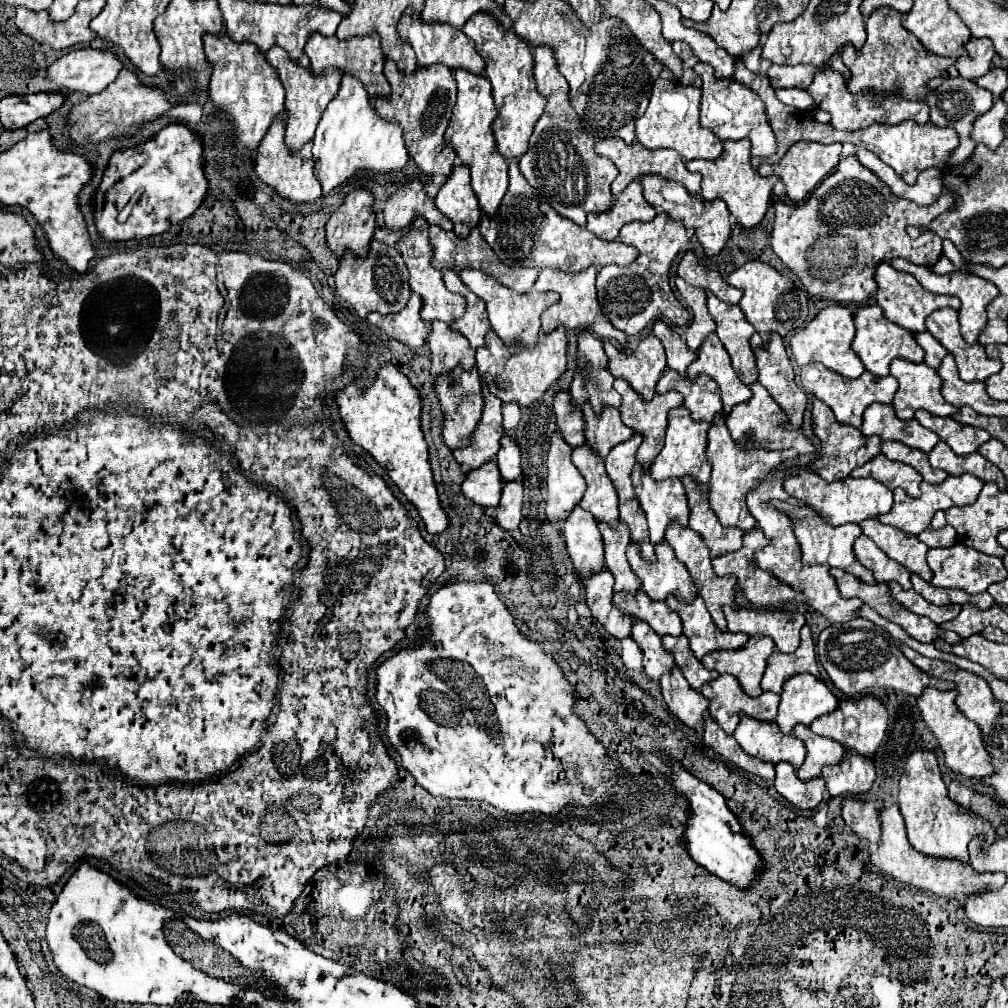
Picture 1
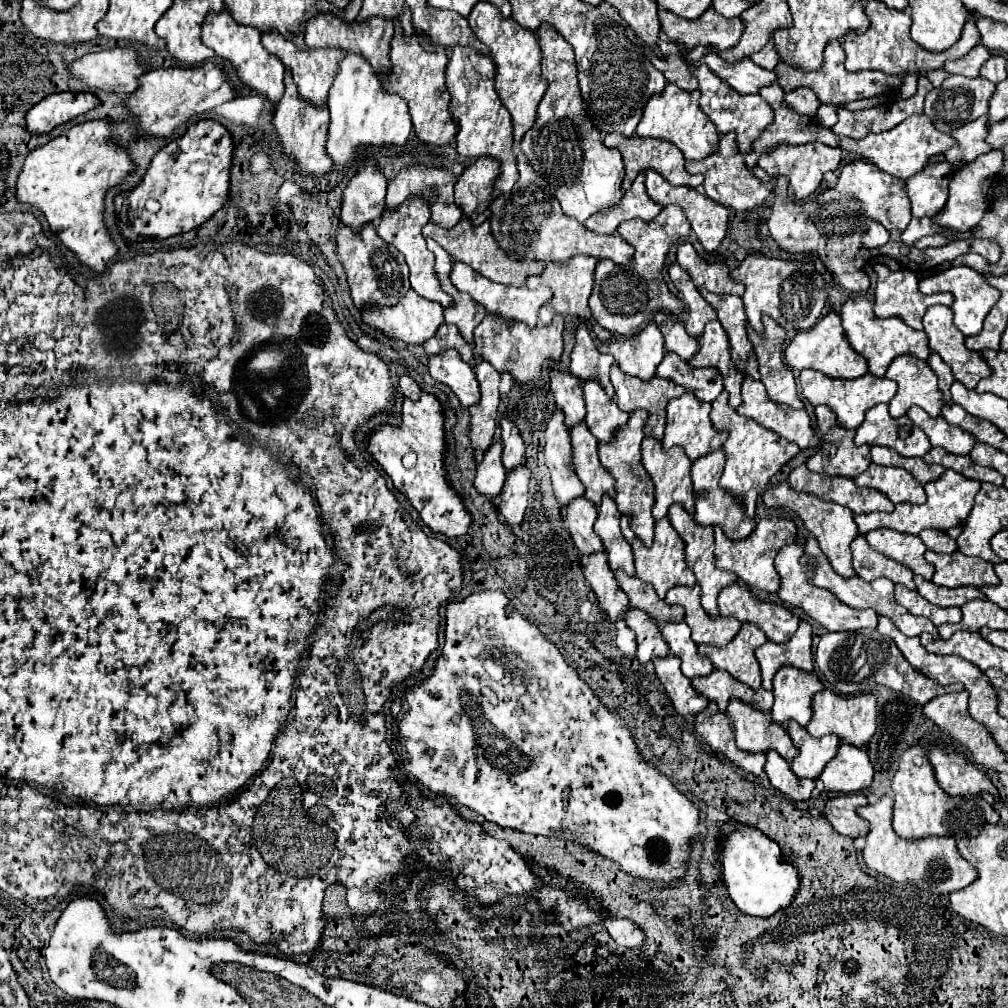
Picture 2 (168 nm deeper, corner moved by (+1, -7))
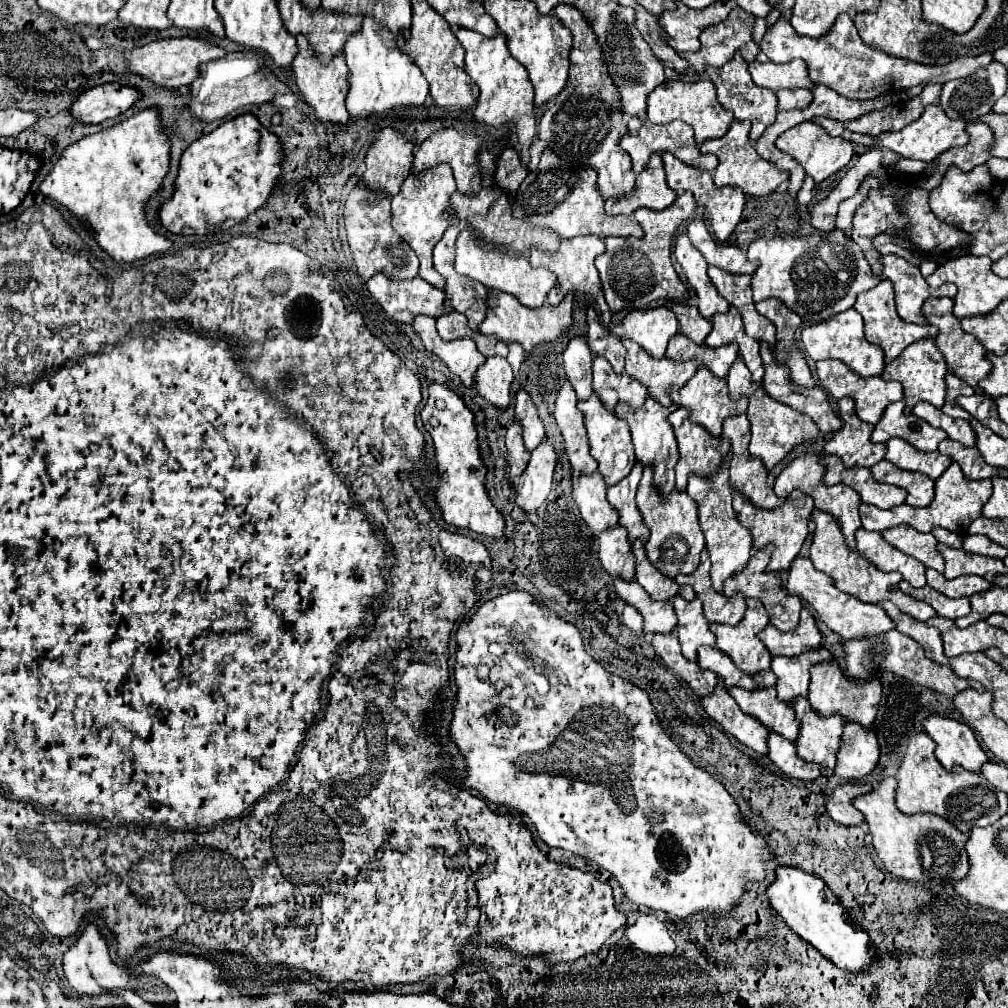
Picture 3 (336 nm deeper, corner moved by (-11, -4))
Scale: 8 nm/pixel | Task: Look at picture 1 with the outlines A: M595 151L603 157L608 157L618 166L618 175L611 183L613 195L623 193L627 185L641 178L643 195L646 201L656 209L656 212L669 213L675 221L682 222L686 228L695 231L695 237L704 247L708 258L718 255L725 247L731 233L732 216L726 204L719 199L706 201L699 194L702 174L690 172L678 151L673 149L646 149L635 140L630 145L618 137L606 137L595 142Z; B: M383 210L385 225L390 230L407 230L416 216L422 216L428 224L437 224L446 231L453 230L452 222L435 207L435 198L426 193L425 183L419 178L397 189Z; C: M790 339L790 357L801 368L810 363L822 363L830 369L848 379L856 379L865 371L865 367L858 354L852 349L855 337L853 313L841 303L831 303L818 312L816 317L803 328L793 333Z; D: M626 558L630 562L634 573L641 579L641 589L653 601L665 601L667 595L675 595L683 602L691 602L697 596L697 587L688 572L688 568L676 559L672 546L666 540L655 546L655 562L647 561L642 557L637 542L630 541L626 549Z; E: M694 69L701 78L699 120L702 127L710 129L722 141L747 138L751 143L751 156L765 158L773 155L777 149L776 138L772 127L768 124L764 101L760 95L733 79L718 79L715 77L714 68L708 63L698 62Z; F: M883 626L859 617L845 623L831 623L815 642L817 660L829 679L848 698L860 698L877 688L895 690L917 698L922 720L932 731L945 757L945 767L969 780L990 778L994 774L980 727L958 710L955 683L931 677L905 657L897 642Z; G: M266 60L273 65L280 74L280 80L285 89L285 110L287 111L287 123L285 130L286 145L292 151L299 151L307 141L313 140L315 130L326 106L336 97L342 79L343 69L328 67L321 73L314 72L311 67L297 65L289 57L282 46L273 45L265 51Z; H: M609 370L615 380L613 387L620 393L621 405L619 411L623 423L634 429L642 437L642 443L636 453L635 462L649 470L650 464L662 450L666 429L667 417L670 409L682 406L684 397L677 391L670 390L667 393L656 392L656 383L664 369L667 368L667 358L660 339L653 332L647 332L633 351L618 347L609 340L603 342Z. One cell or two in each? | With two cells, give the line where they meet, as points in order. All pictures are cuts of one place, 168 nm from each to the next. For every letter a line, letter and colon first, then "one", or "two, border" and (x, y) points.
A: two, border (640, 177), (646, 173), (658, 174), (665, 178), (678, 180), (690, 192), (698, 193)
B: one
C: one
D: one
E: one
F: two, border (954, 688), (939, 690), (934, 686), (928, 686), (917, 698)
G: one
H: two, border (615, 378), (623, 378), (642, 397), (647, 399), (655, 391)

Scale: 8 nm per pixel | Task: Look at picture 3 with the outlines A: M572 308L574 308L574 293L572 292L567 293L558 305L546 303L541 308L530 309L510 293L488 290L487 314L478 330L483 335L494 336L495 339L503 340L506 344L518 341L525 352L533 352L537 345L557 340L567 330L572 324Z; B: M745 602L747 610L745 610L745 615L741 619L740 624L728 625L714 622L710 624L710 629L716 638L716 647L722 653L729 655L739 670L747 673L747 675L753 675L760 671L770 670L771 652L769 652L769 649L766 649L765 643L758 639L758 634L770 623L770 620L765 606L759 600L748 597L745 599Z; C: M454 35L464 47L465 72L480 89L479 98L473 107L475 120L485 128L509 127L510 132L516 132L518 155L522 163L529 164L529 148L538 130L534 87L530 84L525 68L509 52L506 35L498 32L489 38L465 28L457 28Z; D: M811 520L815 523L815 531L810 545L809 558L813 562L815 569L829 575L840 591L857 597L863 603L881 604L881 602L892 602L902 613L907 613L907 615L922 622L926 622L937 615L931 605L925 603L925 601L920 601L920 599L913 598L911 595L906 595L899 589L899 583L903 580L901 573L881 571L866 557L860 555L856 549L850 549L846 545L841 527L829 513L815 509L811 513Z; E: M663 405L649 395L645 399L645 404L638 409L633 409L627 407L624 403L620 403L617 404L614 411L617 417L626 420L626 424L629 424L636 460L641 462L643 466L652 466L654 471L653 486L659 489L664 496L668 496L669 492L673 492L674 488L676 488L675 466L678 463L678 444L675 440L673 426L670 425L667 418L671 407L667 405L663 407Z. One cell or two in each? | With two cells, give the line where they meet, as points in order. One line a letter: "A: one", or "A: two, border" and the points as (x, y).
A: one
B: one
C: one
D: one
E: one

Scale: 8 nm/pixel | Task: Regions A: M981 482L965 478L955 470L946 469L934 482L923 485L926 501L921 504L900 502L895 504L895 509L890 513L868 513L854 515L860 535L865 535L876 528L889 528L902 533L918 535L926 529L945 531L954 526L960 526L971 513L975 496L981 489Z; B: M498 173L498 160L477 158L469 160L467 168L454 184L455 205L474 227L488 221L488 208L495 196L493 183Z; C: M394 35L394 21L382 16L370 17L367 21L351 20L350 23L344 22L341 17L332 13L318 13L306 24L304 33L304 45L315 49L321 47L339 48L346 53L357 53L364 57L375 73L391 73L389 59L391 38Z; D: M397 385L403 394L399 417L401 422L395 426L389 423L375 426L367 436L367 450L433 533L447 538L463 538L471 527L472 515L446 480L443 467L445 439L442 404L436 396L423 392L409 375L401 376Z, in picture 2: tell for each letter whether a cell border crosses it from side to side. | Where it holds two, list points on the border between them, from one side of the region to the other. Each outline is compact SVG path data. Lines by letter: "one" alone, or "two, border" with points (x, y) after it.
A: one
B: one
C: one
D: one

